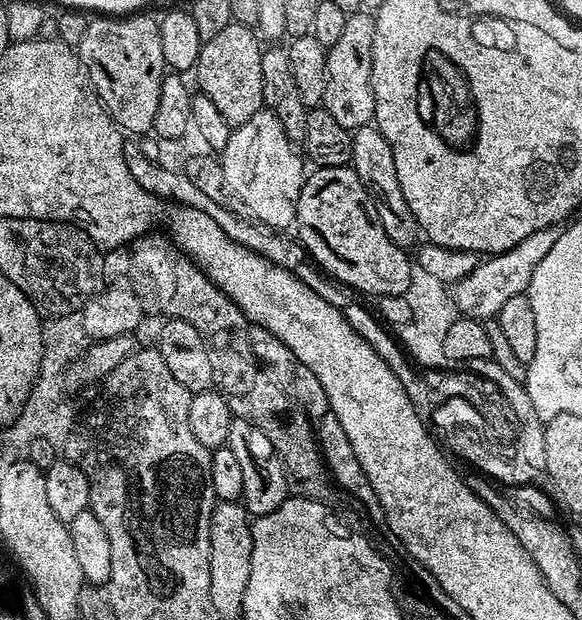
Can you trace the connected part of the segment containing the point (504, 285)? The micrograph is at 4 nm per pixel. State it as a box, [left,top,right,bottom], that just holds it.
[451,224,563,321]

